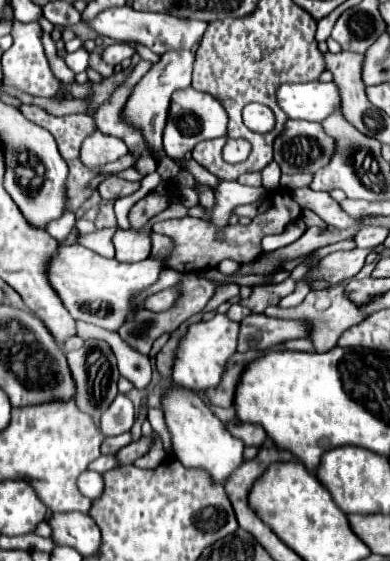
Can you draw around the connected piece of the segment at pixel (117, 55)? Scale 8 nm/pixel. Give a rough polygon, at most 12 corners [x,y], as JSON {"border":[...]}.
{"border":[[113,43],[103,51],[103,59],[111,65],[131,59],[133,45]]}

